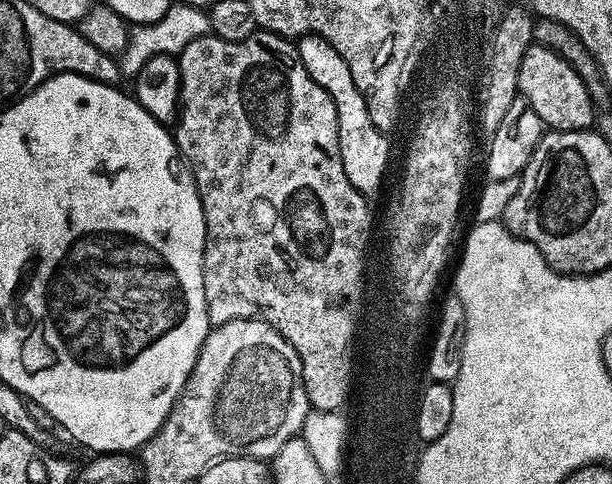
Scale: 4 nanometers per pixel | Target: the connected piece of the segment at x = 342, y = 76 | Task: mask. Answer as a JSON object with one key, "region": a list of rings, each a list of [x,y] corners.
{"region":[[[304,36],[297,45],[301,55],[301,63],[305,63],[305,71],[333,99],[337,107],[337,123],[339,124],[339,146],[341,159],[345,167],[345,175],[349,175],[349,183],[357,192],[368,199],[374,199],[383,189],[383,180],[387,177],[387,168],[391,165],[391,145],[388,134],[377,131],[369,119],[369,107],[357,87],[353,83],[353,71],[349,71],[349,63],[341,59],[337,47],[327,42],[326,37]]]}

